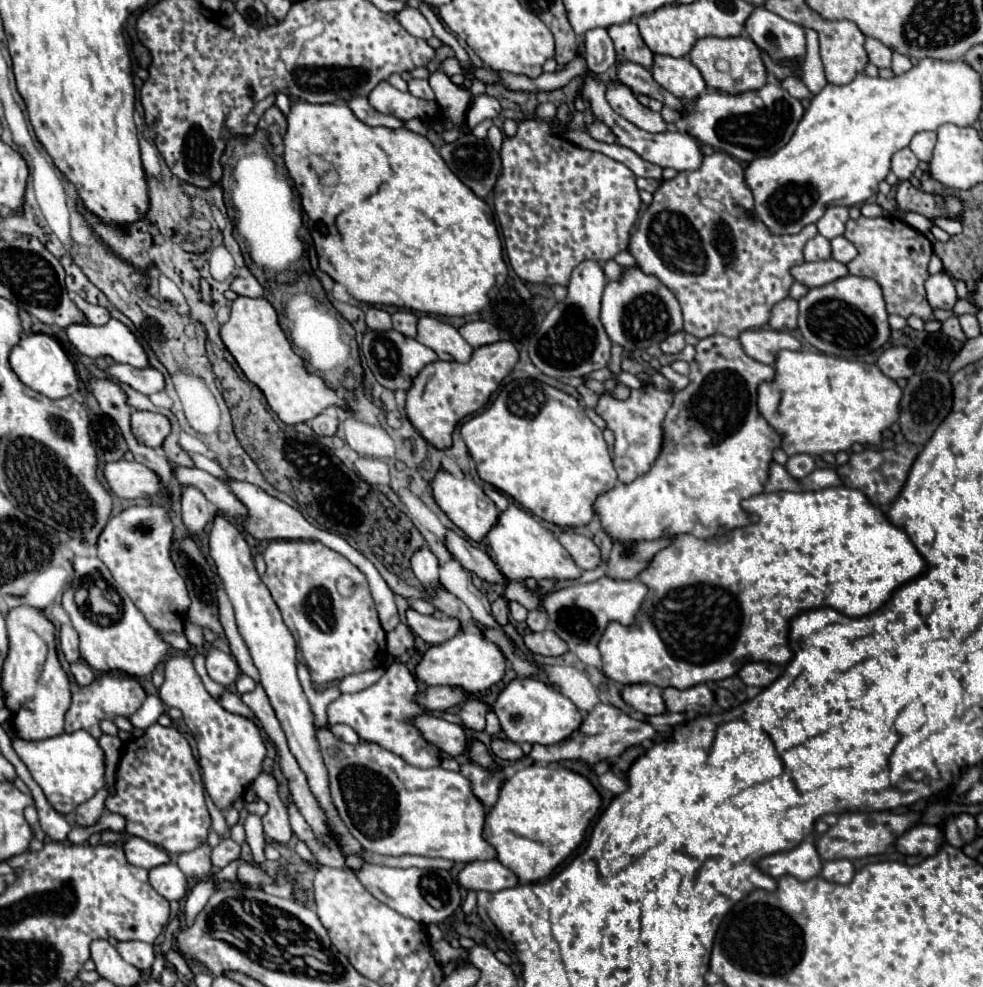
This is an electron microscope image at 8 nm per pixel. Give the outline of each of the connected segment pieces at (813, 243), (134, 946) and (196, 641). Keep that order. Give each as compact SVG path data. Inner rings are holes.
M816 235L810 239L804 247L804 259L806 261L820 261L820 259L830 259L832 257L832 247L830 241L822 235Z
M122 941L118 943L118 953L122 959L130 965L134 965L140 971L150 971L154 963L154 947L150 943L142 941Z
M188 619L184 621L184 635L188 639L190 645L202 645L204 643L204 637L202 637L202 629L198 625L192 625Z

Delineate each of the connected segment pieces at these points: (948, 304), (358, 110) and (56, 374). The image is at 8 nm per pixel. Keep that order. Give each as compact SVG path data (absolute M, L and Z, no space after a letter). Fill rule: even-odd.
M936 273L926 281L926 295L928 295L928 303L932 307L938 309L952 309L954 303L958 301L956 297L956 289L954 289L954 281L952 277L948 277L948 273Z
M352 97L348 101L348 107L352 109L352 113L366 125L370 127L376 127L376 125L382 125L382 127L388 127L388 129L402 129L404 123L392 115L384 115L380 111L376 111L366 97Z
M44 333L24 335L10 353L10 367L26 387L30 387L32 391L38 391L50 399L68 397L78 389L76 369L70 363L68 355L62 351L62 347L58 345L58 341L54 337L44 335Z

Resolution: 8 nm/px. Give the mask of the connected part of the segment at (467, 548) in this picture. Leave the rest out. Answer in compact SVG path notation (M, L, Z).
M452 529L446 531L444 545L450 551L450 555L454 555L454 559L460 561L462 567L468 569L470 573L476 573L480 579L484 579L488 583L502 583L504 577L496 569L492 557L488 553L484 553L482 549L474 547L468 539L458 535L456 531L452 531Z

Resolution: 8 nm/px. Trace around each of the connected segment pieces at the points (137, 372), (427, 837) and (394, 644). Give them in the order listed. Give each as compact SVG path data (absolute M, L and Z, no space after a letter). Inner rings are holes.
M112 365L106 369L106 373L110 377L114 377L120 383L126 383L130 387L134 387L136 391L144 393L144 395L152 395L158 391L164 391L164 375L158 369L136 369L132 365Z
M318 729L316 737L330 773L332 799L340 819L366 851L442 857L456 863L496 859L496 849L482 837L486 807L472 793L466 777L442 767L412 767L376 743L348 745L336 739L330 729Z
M400 623L396 629L392 629L386 635L386 639L388 639L388 653L392 657L400 657L404 651L414 647L414 637L412 637L408 625L404 625L404 623Z

